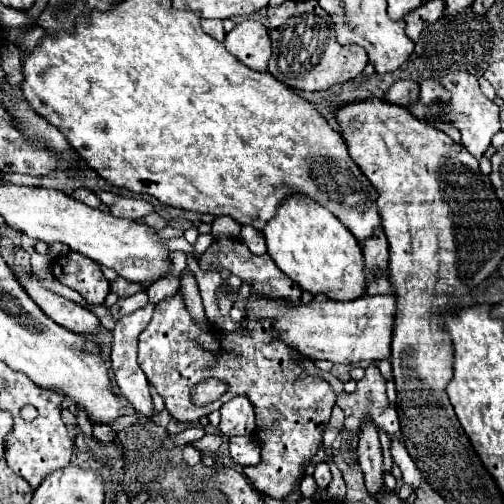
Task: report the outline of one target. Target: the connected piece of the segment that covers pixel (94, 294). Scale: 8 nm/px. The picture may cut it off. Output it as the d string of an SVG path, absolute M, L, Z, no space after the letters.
M79 252L57 256L51 262L51 272L61 284L77 290L87 304L101 306L109 294L109 282L99 270L99 264Z

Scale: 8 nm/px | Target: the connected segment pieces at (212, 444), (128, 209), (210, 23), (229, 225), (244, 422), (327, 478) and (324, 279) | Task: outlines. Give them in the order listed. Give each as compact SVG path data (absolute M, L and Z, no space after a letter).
M205 434L201 440L195 440L191 442L193 448L197 448L199 452L207 452L207 454L217 454L219 452L219 446L223 442L223 436L221 434Z
M97 192L99 200L109 206L109 212L117 218L127 218L127 220L137 220L141 216L147 216L151 212L155 212L155 208L141 198L129 198L129 196L119 196L119 194L111 194L111 192Z
M201 20L201 26L203 26L203 32L213 36L215 40L221 40L225 38L225 30L223 30L223 22L221 20Z
M221 216L221 218L213 220L211 234L213 234L213 238L237 238L239 230L241 230L241 226L233 218Z
M235 396L227 404L223 404L219 430L227 438L253 435L255 430L253 404L245 396Z
M319 462L319 464L315 466L313 478L315 478L315 482L317 482L319 488L327 488L327 486L329 486L329 482L331 482L331 472L329 472L327 462Z
M293 194L285 204L279 206L273 220L267 222L265 230L267 252L275 264L309 294L325 294L331 300L345 302L365 294L365 272L363 252L353 234L323 206L317 206L303 194Z

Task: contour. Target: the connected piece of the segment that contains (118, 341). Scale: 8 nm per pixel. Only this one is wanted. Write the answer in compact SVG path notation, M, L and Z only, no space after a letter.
M153 304L145 306L145 308L139 308L135 310L133 314L129 316L123 316L117 320L117 326L115 326L115 332L113 332L113 346L111 346L111 364L113 364L113 372L115 372L115 380L119 384L119 390L121 394L133 404L133 408L143 414L143 416L149 416L153 412L153 402L151 402L151 394L149 394L149 384L147 384L147 378L143 374L143 370L139 368L137 364L137 340L139 340L139 334L145 330L145 326L149 324L151 316L153 316Z

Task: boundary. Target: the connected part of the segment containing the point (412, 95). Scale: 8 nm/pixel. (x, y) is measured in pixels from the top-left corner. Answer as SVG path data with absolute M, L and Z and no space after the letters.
M397 80L385 94L385 100L399 104L399 106L413 106L419 98L419 84L415 80Z

